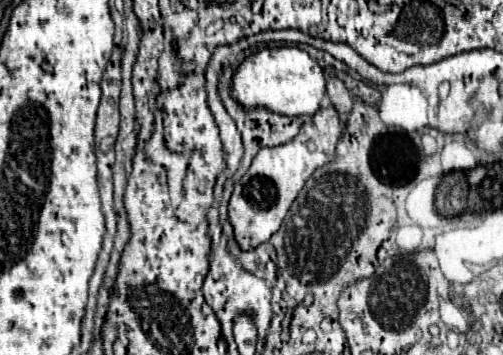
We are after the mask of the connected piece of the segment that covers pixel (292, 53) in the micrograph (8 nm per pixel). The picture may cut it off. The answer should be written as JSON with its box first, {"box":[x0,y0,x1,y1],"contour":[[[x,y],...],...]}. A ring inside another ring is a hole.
{"box":[231,46,325,116],"contour":[[[295,46],[263,48],[247,56],[235,70],[231,78],[231,96],[241,102],[241,106],[265,106],[265,110],[283,116],[311,116],[325,98],[325,78],[319,64]]]}

